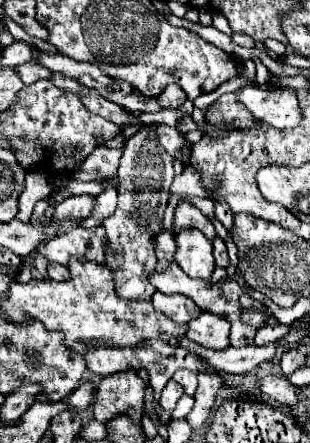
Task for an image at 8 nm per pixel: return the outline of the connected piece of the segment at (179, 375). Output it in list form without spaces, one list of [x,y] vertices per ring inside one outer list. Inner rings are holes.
[[[177,370],[175,376],[173,376],[173,380],[179,382],[185,388],[185,394],[195,396],[195,390],[197,390],[197,374],[191,374],[189,370]]]

